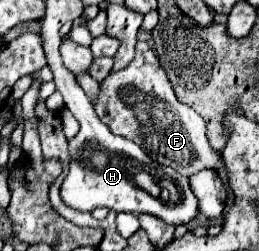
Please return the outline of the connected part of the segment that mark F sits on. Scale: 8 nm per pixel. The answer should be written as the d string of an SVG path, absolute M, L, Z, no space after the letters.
M137 42L135 58L129 66L111 72L101 82L95 112L111 132L133 140L155 162L175 168L181 176L191 176L203 168L219 168L219 152L215 152L205 138L205 122L191 106L177 100L165 70L159 66L159 60L147 42Z

